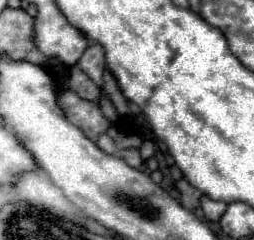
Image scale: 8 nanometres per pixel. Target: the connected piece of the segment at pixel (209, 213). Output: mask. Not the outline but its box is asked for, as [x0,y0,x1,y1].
[201,195,227,223]

